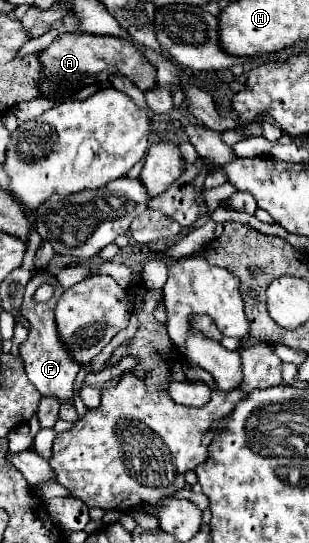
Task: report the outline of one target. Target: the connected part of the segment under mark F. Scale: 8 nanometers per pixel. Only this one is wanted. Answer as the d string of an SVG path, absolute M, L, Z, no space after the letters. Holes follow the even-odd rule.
M37 271L33 275L33 279L27 283L25 287L25 295L23 295L23 305L21 305L21 313L23 317L29 321L29 337L25 339L25 343L19 347L19 353L23 357L23 363L25 363L25 371L27 371L27 377L29 381L35 385L35 389L43 395L43 397L55 397L61 405L63 403L71 403L73 401L73 381L75 381L75 375L79 373L81 365L75 363L67 351L63 349L63 343L59 341L59 335L57 335L57 327L55 327L55 315L53 315L53 307L57 303L57 299L61 297L63 289L57 285L55 277L47 271ZM41 285L51 285L55 289L53 297L47 301L47 303L37 303L33 299L35 291L41 287Z

